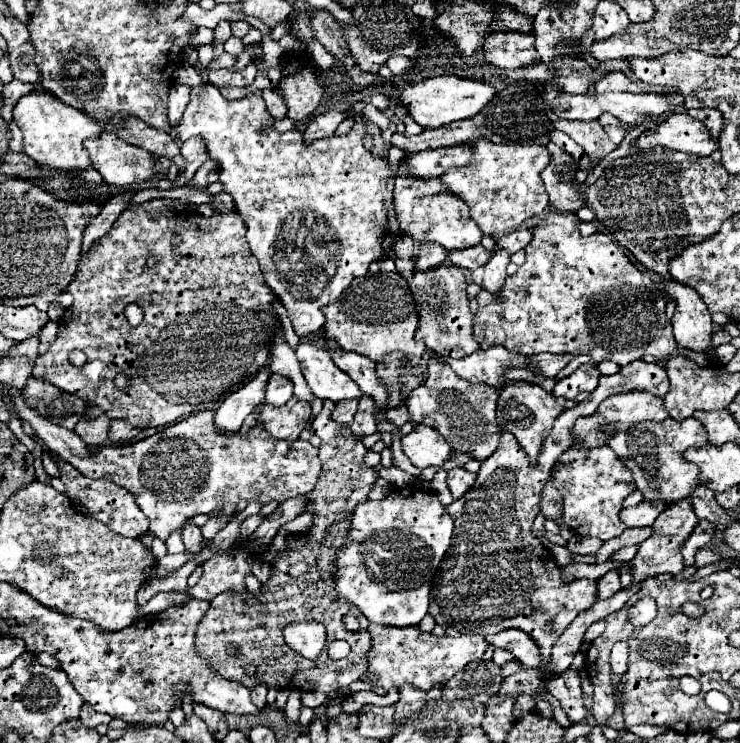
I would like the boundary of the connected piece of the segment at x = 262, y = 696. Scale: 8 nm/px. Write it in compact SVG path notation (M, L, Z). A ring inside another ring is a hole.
M263 682L257 684L255 688L251 688L251 700L253 700L253 704L259 706L259 708L267 706L267 686L265 686Z

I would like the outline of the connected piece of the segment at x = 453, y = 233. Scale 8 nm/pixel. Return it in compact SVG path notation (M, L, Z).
M405 158L399 162L399 172L395 178L395 210L397 210L397 218L401 222L401 230L405 230L405 234L409 234L415 242L435 242L441 244L447 250L461 250L461 248L469 248L481 242L483 234L477 228L477 224L471 220L469 216L469 206L451 192L437 192L431 194L425 186L429 186L429 182L439 182L441 178L415 178L409 174L409 166L405 162Z

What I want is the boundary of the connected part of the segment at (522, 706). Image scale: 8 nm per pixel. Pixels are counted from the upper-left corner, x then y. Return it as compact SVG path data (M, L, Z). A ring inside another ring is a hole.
M520 696L515 704L513 715L515 718L522 718L532 712L536 705L536 700L531 696Z

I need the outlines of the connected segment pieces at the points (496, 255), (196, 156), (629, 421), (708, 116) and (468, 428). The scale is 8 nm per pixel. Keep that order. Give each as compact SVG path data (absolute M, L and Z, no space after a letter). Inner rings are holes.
M497 250L497 252L493 252L493 256L491 256L491 260L485 264L485 276L483 276L483 288L485 290L489 290L489 292L497 292L497 290L501 290L501 286L505 284L505 278L507 278L507 274L505 274L505 268L507 268L507 264L511 262L511 254L509 252L505 252L505 250Z
M197 140L185 142L185 144L181 146L181 156L183 156L183 160L185 160L183 172L179 172L175 180L161 178L157 186L165 186L165 190L173 190L173 188L177 188L177 186L185 186L185 184L193 178L193 174L197 172L197 168L207 160L207 158L205 158L205 150L201 150L201 142L197 142Z
M633 392L633 394L619 394L619 396L611 396L609 400L603 400L599 404L599 408L595 410L595 414L591 416L585 416L585 418L579 418L573 426L573 432L575 432L575 438L573 438L573 446L579 444L583 446L583 450L589 446L591 448L597 448L597 446L603 446L607 444L607 440L611 436L615 436L617 432L625 432L629 430L631 426L639 424L639 422L647 422L647 420L653 420L653 422L663 422L667 418L667 410L663 406L663 400L661 398L653 398L653 394L649 392Z
M687 110L687 114L703 124L707 124L707 130L711 134L713 140L719 138L719 132L721 132L721 126L723 126L723 118L721 114L717 114L717 110Z
M435 352L429 358L429 376L423 386L415 388L405 406L409 408L409 416L415 424L423 422L427 426L437 428L453 446L453 450L469 452L473 458L483 460L493 454L497 448L497 438L501 428L495 424L495 404L497 404L497 390L487 384L471 384L459 378L447 362L443 362Z

